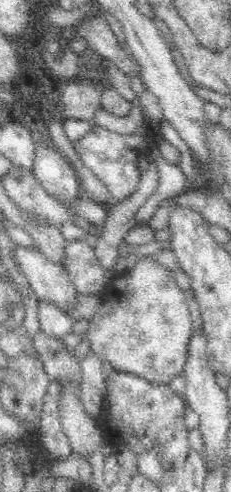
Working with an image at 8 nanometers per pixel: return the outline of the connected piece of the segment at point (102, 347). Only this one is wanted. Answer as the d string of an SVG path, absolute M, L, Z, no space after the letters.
M152 255L139 259L135 267L121 279L123 282L111 283L111 287L117 291L115 311L98 311L88 322L88 331L85 333L90 341L90 349L99 355L105 364L112 369L142 377L153 385L169 385L174 377L183 376L191 349L189 345L194 335L193 319L185 291L176 286L167 276L168 273L169 269L157 265L152 260Z

